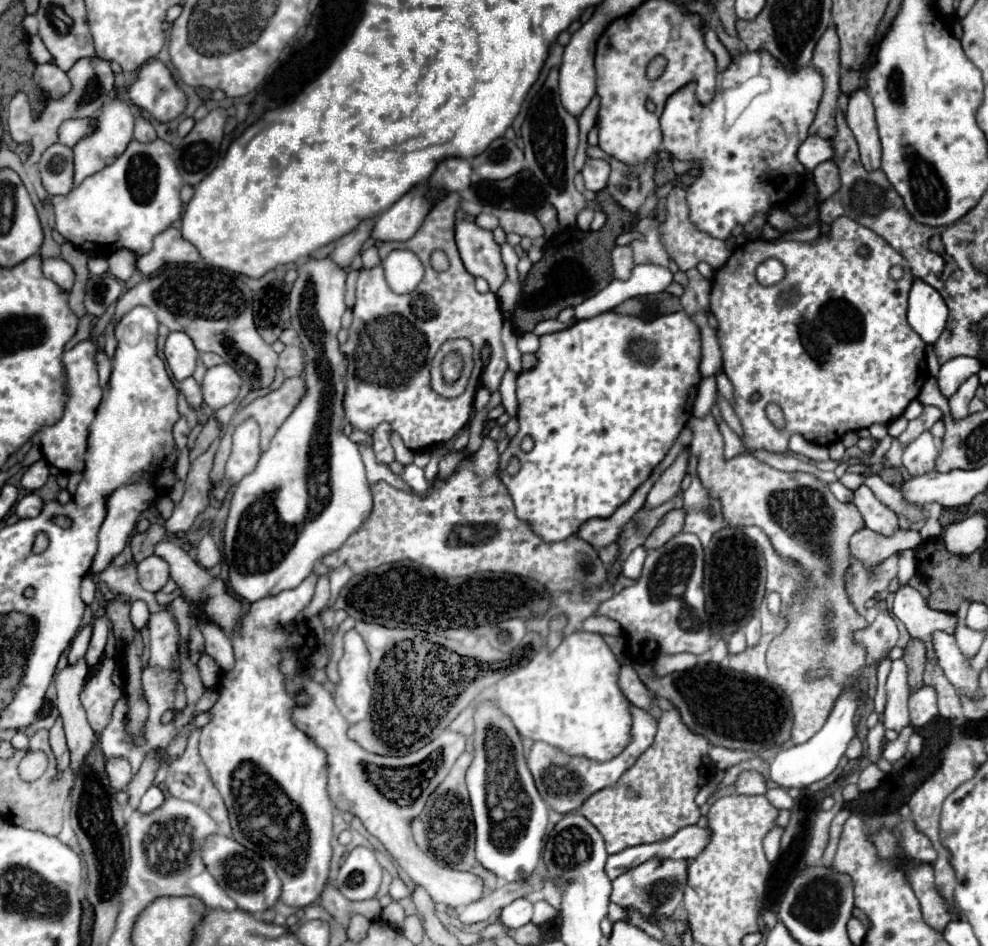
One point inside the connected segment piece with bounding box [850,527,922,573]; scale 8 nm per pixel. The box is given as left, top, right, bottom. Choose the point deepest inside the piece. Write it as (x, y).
(871, 548)

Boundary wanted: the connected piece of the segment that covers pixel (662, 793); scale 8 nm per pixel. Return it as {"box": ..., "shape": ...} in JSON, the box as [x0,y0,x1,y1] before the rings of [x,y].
{"box":[580,707,714,853],"shape":[[[676,707],[662,713],[658,719],[658,733],[654,743],[640,755],[640,759],[622,773],[618,783],[594,793],[584,801],[580,807],[580,813],[600,831],[600,835],[606,841],[608,853],[620,853],[628,847],[642,845],[642,843],[660,843],[676,835],[682,827],[696,825],[700,819],[700,807],[696,805],[696,795],[700,791],[700,785],[706,785],[712,779],[714,765],[708,757],[710,743],[704,735],[692,733],[686,723],[680,717],[680,711]]]}

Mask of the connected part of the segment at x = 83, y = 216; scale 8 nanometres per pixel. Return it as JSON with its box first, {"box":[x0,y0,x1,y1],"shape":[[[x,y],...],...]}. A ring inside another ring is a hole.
{"box":[52,139,182,257],"shape":[[[132,139],[126,151],[112,165],[84,179],[84,183],[72,189],[68,195],[52,197],[52,205],[56,211],[56,231],[90,257],[110,257],[114,251],[122,247],[136,253],[138,257],[146,255],[152,249],[154,237],[168,229],[176,219],[180,219],[182,213],[180,201],[182,179],[180,173],[176,171],[172,153],[174,147],[162,139],[154,139],[150,143],[140,143]]]}

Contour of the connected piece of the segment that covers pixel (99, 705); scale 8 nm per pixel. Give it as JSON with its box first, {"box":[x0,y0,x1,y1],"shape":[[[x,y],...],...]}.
{"box":[80,657,122,733],"shape":[[[104,657],[100,661],[100,667],[92,673],[92,677],[88,677],[80,693],[88,721],[96,733],[102,733],[102,729],[110,723],[114,703],[122,697],[120,687],[116,687],[112,681],[104,681],[112,679],[114,667],[116,667],[114,657]]]}

